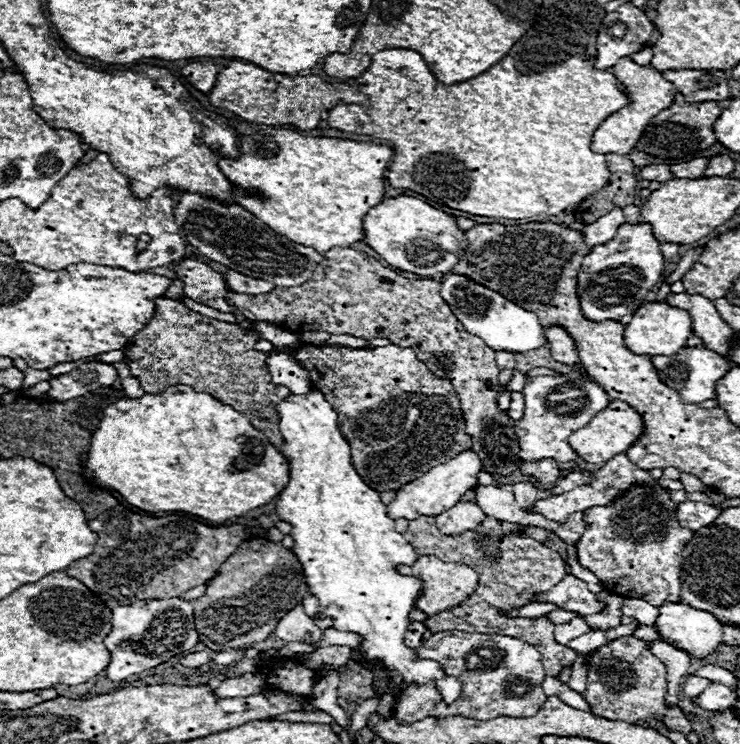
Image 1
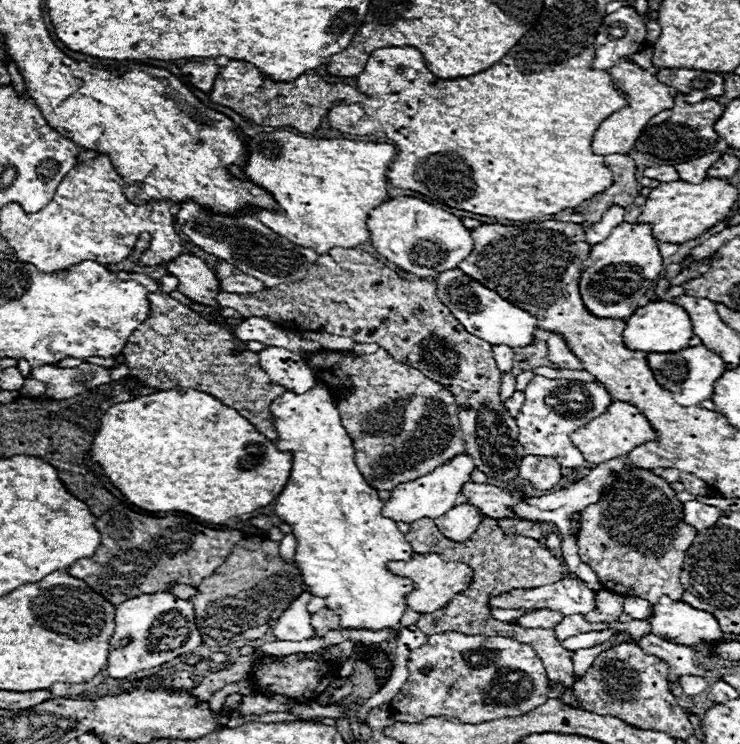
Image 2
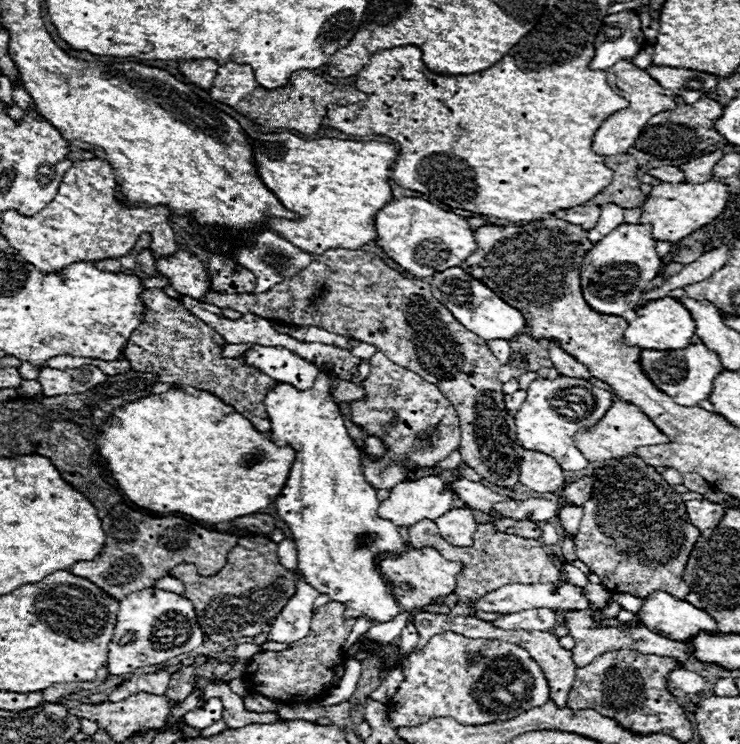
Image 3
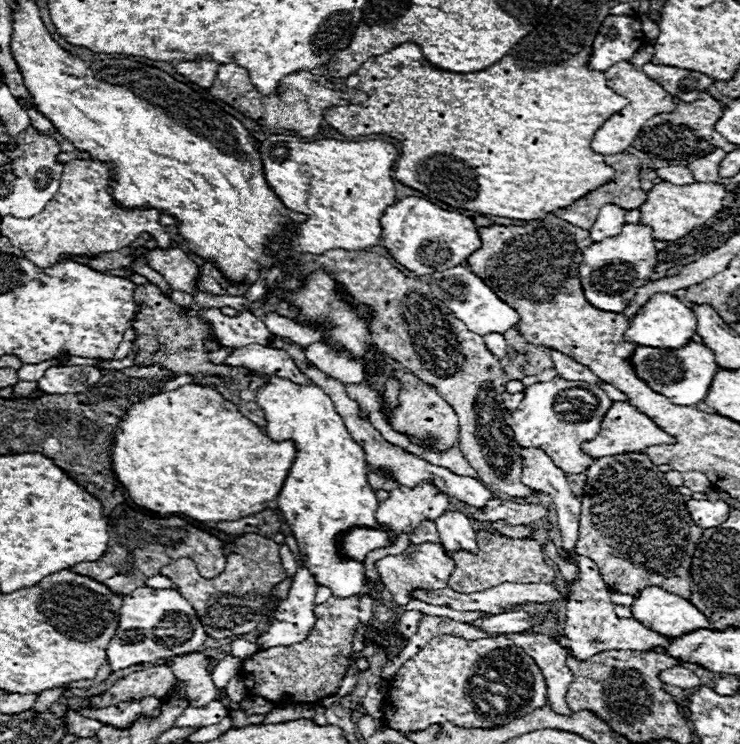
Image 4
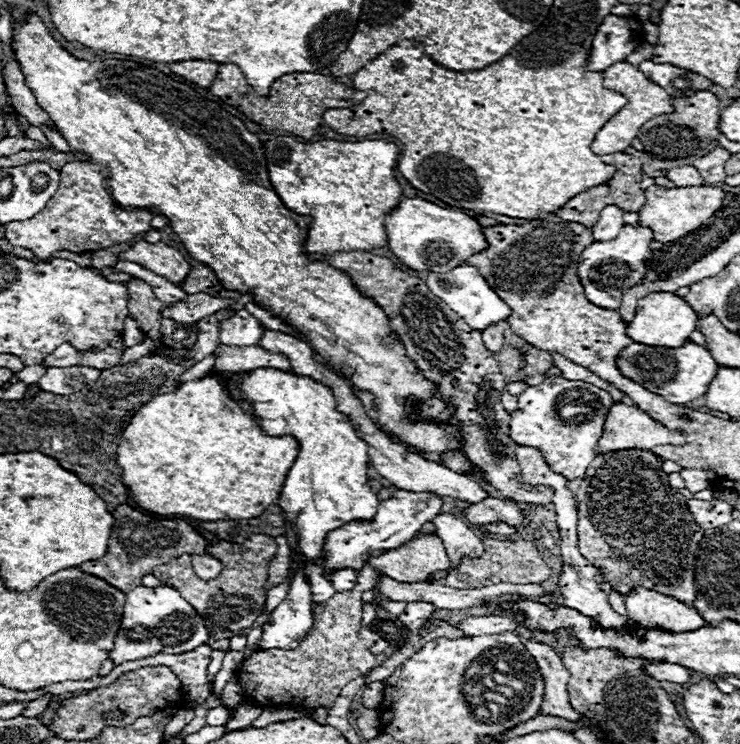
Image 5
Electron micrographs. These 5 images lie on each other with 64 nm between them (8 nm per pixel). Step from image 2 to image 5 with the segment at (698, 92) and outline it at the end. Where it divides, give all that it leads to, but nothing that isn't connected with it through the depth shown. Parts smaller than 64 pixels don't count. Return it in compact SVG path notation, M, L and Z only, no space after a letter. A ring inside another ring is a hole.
M644 60L638 66L638 70L648 74L648 78L658 86L664 86L664 90L668 90L670 96L692 96L694 92L712 86L712 82L704 76L682 70L672 64L654 64L652 60Z

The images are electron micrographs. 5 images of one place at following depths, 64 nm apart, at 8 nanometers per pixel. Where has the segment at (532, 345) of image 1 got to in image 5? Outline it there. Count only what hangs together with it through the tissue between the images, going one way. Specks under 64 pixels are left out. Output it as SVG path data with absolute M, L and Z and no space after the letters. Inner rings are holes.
M462 264L450 272L444 272L444 274L430 272L424 282L432 290L432 294L436 294L452 310L456 310L456 314L460 314L460 318L464 318L468 322L468 326L472 326L474 330L482 332L486 326L498 324L510 316L510 308L504 306L504 302L500 302L500 298L492 292L492 288L486 284L484 276L474 266Z

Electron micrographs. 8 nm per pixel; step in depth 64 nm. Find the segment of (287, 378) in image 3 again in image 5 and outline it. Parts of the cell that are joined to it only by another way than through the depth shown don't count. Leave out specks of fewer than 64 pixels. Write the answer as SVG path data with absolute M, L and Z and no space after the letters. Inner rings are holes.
M220 344L214 352L214 370L240 372L250 368L284 368L292 370L286 356L264 352L260 346L224 346Z

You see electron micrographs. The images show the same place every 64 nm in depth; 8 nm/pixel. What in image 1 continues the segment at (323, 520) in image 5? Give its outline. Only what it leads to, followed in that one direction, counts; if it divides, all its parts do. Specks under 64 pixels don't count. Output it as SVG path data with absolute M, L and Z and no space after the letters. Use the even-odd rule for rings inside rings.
M310 390L308 394L300 396L290 394L284 398L284 402L278 402L276 410L280 418L280 432L284 436L280 452L290 464L290 482L278 494L276 514L280 520L292 524L292 550L304 566L304 578L310 594L320 600L318 614L334 618L332 628L336 630L362 634L364 642L360 644L360 650L368 660L382 660L394 684L424 684L434 680L444 702L454 702L460 696L460 682L452 676L446 676L444 670L440 670L440 664L434 660L414 660L416 652L404 646L404 630L410 626L408 614L414 610L414 600L422 590L422 582L412 576L402 576L396 572L396 566L412 566L418 556L412 544L408 544L404 536L396 532L394 520L386 514L386 506L382 504L378 492L368 488L368 484L364 484L356 472L350 456L350 444L338 428L338 414L318 390Z

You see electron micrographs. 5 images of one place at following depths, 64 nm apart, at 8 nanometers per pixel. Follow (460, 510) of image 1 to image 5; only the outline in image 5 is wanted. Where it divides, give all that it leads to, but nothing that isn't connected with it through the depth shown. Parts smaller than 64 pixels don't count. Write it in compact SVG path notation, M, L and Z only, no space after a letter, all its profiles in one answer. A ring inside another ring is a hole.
M444 512L444 514L438 514L432 520L432 524L436 526L436 534L440 536L440 540L444 540L448 558L452 562L452 566L448 570L444 570L440 574L434 574L432 582L444 580L450 574L450 570L454 570L460 564L460 558L464 558L464 556L478 558L480 554L484 554L482 538L478 534L474 534L462 518Z

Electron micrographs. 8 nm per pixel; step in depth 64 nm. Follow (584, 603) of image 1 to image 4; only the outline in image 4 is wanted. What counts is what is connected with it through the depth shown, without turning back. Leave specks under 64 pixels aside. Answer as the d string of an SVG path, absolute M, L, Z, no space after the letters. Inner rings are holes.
M504 582L498 586L486 589L476 593L460 593L444 588L444 590L414 590L412 592L414 600L422 600L426 604L434 604L434 606L448 606L458 611L482 611L486 614L500 614L512 606L518 604L528 604L528 602L552 602L552 600L560 600L562 594L556 592L550 584L512 584L512 582Z

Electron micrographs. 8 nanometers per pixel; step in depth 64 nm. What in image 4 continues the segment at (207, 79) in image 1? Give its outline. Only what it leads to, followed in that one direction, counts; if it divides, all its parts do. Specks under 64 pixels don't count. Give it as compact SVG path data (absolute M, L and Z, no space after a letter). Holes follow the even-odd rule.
M178 62L174 66L174 70L190 82L194 82L202 88L210 88L216 78L218 62Z

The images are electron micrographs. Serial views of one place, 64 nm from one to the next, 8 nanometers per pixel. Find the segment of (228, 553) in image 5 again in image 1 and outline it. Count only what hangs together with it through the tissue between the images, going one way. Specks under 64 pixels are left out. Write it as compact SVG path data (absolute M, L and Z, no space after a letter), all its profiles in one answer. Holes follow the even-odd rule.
M246 540L220 566L218 574L206 582L206 594L192 600L200 642L214 652L224 652L226 648L242 648L248 642L266 640L278 620L306 596L308 584L302 564L290 550L280 542Z

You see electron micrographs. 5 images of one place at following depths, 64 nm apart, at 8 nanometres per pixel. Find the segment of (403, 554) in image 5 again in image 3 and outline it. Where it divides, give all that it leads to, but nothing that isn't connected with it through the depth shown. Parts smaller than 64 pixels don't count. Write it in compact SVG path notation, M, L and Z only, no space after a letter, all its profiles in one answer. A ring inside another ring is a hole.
M426 546L420 550L408 548L408 552L404 552L400 558L384 558L378 566L380 566L384 580L394 586L394 596L402 610L436 604L434 602L436 598L454 592L456 576L460 572L460 562L444 560L442 554L432 546Z

